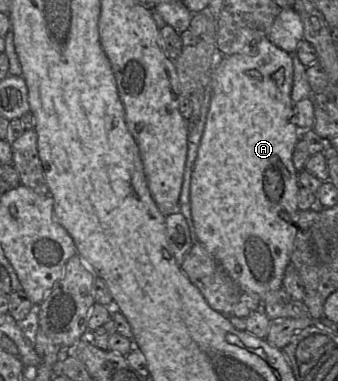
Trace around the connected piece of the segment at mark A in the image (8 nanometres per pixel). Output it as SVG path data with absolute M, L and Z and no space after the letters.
M267 37L260 40L253 51L248 54L225 56L211 74L209 108L190 179L190 211L198 242L222 266L242 292L254 292L258 294L262 299L262 303L263 297L267 293L274 292L282 287L283 275L290 263L290 254L297 230L297 212L299 211L297 198L300 185L297 177L298 171L292 163L292 153L295 143L299 139L299 131L297 126L291 122L293 114L293 102L291 100L292 82L293 64L291 54L275 46Z

